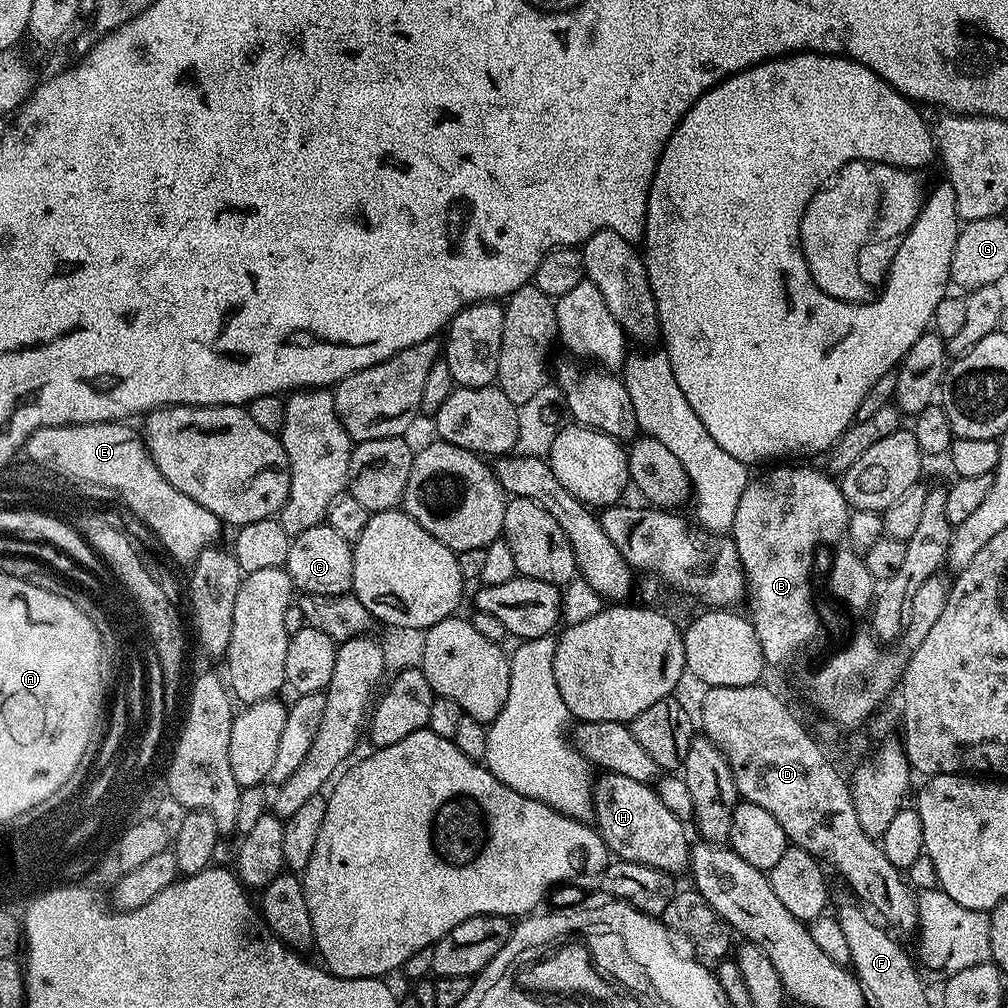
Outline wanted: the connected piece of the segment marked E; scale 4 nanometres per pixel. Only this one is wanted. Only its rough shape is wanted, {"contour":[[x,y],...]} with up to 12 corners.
{"contour":[[124,422],[38,429],[22,452],[109,487],[185,566],[222,522]]}

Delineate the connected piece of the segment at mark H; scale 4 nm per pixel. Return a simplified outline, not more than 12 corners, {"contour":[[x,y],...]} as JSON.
{"contour":[[604,772],[594,827],[613,857],[688,867],[685,821],[652,784]]}

